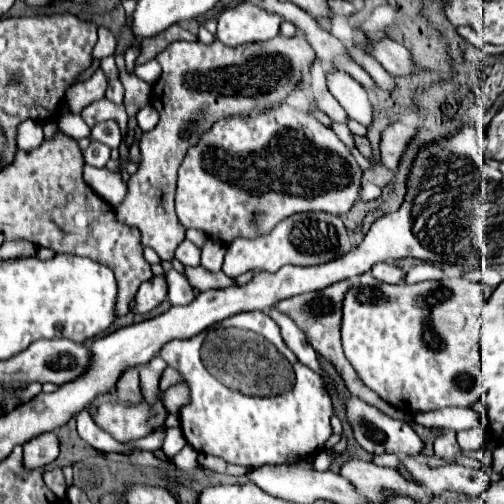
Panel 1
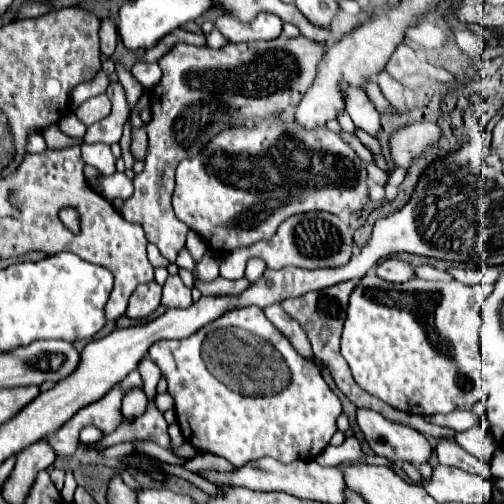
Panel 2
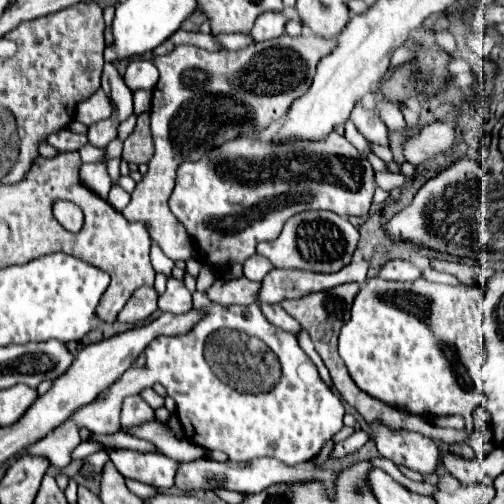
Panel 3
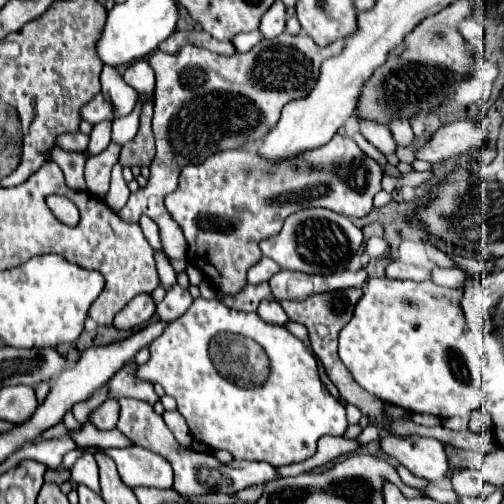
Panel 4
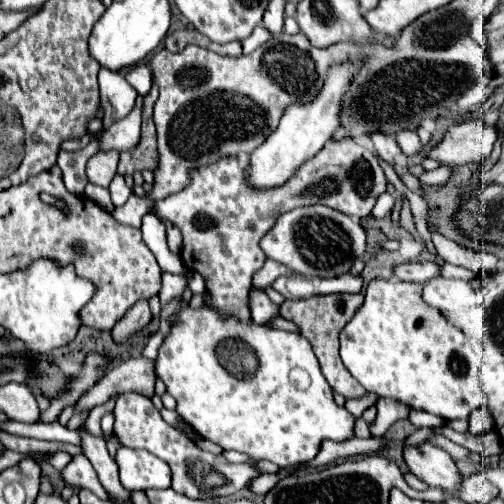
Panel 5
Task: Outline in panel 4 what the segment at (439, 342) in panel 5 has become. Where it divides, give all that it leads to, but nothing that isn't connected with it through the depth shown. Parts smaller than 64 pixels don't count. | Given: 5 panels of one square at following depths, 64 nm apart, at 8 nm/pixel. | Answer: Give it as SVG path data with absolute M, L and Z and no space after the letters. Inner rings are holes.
M370 278L362 290L364 294L356 304L352 320L340 330L340 358L360 386L388 404L396 404L408 412L434 414L442 420L454 416L468 420L472 410L482 408L486 396L468 368L476 348L454 290L442 288L432 280L412 282L392 278Z

